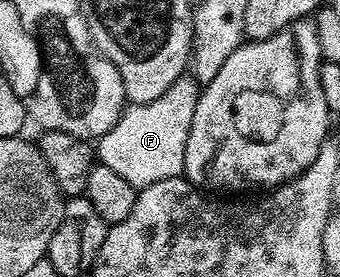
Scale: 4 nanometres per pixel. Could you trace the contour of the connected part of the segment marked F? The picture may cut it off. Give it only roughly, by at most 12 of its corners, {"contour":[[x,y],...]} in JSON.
{"contour":[[200,84],[124,106],[98,162],[137,189],[180,178]]}

